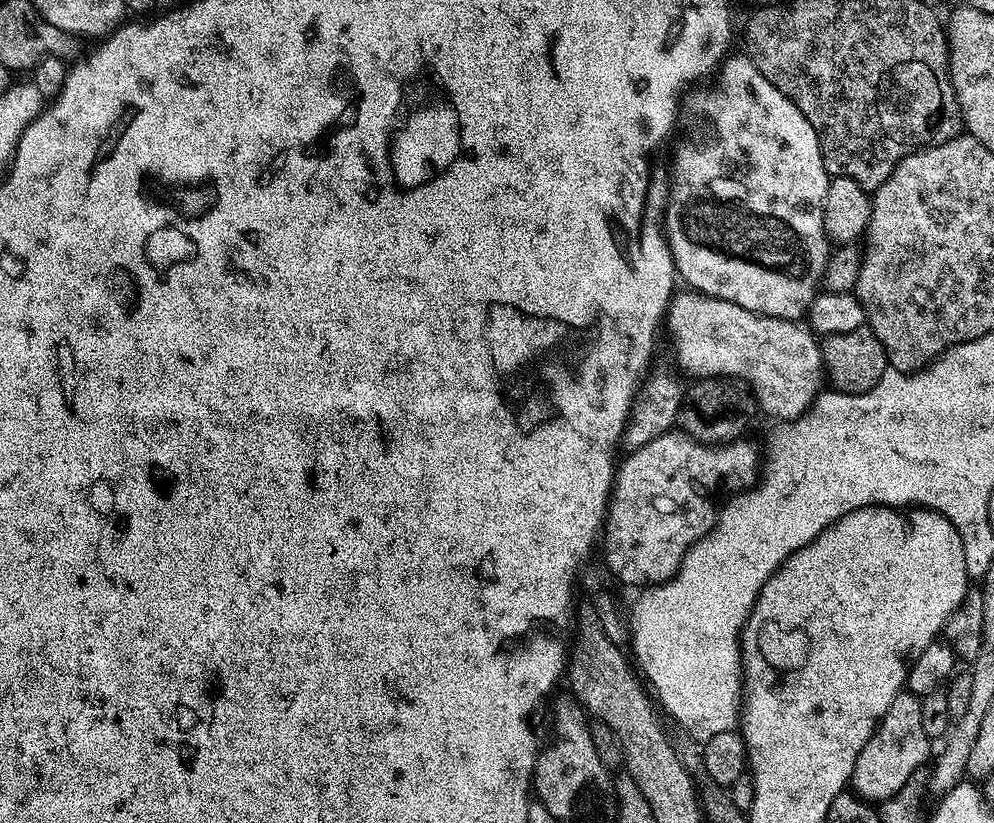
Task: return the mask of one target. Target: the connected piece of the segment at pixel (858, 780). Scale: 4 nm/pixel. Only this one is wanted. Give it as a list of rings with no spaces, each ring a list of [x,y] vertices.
[[[902,690],[890,702],[890,710],[881,718],[876,726],[876,733],[862,746],[862,754],[858,754],[858,762],[854,762],[854,770],[850,781],[856,794],[870,802],[879,802],[898,794],[902,786],[906,786],[906,778],[914,774],[914,770],[925,767],[929,763],[928,747],[930,741],[926,729],[922,726],[921,697],[913,692]]]

